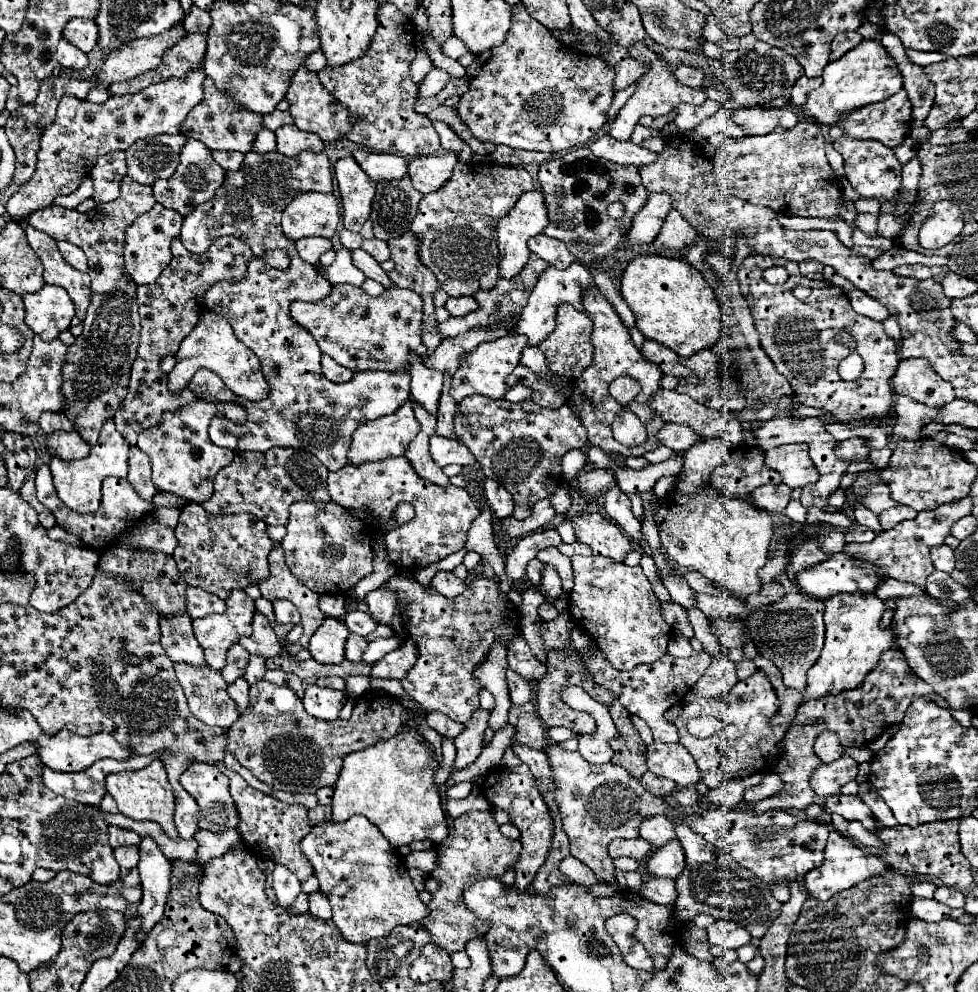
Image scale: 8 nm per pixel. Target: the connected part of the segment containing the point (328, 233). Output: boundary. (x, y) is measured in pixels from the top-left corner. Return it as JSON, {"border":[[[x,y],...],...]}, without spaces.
{"border":[[[303,192],[295,196],[291,204],[283,210],[283,232],[291,240],[321,236],[331,238],[341,220],[339,202],[333,194]]]}

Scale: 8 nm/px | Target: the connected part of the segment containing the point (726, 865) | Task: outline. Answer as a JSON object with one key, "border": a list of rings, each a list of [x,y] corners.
{"border":[[[669,814],[667,816],[673,826],[675,834],[685,850],[685,870],[677,878],[677,900],[675,900],[675,916],[679,922],[691,922],[697,914],[711,914],[713,918],[733,920],[749,930],[749,934],[759,940],[767,930],[769,924],[777,918],[777,912],[781,910],[781,902],[773,898],[771,888],[759,880],[751,870],[741,868],[731,854],[711,846],[703,840],[697,832],[691,830],[679,816]]]}

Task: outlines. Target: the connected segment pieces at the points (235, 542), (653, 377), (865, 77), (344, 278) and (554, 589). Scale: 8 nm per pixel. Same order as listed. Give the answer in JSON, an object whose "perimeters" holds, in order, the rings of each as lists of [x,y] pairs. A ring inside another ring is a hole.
{"perimeters":[[[[187,504],[181,508],[179,524],[175,528],[177,536],[177,548],[173,552],[173,558],[177,562],[179,572],[187,580],[189,586],[199,586],[211,594],[217,594],[221,600],[227,600],[229,592],[235,588],[247,588],[249,584],[261,584],[263,580],[269,578],[269,564],[267,556],[273,548],[273,542],[267,536],[267,526],[261,524],[255,516],[249,514],[209,514],[201,504]]],[[[597,286],[587,288],[583,292],[583,310],[589,316],[589,320],[593,322],[593,332],[591,332],[591,344],[595,346],[595,358],[593,364],[583,372],[583,376],[575,382],[573,386],[573,402],[577,406],[577,412],[583,418],[583,424],[589,432],[589,444],[603,448],[607,454],[623,454],[623,456],[643,456],[645,452],[649,452],[651,448],[657,446],[655,434],[657,428],[661,426],[663,420],[657,420],[657,416],[653,416],[653,410],[647,408],[647,400],[649,396],[653,396],[653,392],[657,392],[659,388],[659,380],[663,376],[663,372],[649,364],[647,360],[641,358],[639,348],[633,344],[627,328],[623,326],[621,318],[617,316],[615,308],[611,306],[611,302],[601,294],[601,290]],[[619,376],[631,376],[637,378],[641,384],[641,392],[629,402],[629,410],[633,414],[639,416],[639,420],[645,424],[647,428],[647,442],[643,446],[623,446],[619,444],[613,434],[611,434],[611,424],[617,412],[621,412],[621,404],[609,394],[609,384],[619,378]]],[[[863,40],[853,52],[845,54],[837,62],[829,62],[823,72],[823,84],[815,90],[809,90],[807,102],[801,106],[801,112],[813,118],[817,124],[835,126],[843,116],[859,110],[867,104],[883,102],[889,96],[897,94],[903,88],[901,72],[891,56],[887,56],[885,48],[879,42]]],[[[339,250],[336,253],[335,262],[331,266],[317,266],[317,272],[329,282],[329,284],[353,284],[361,286],[365,282],[365,274],[353,266],[349,260],[349,250]]],[[[545,564],[545,568],[543,568],[541,588],[543,588],[553,600],[559,598],[559,594],[561,594],[561,578],[559,578],[557,570],[555,570],[553,566],[549,566],[549,564]]]]}

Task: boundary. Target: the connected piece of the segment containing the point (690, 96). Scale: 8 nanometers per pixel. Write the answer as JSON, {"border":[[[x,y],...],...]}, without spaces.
{"border":[[[633,42],[633,44],[627,48],[627,52],[629,52],[629,56],[631,56],[633,60],[637,60],[637,62],[641,62],[641,64],[645,66],[645,74],[637,80],[637,90],[635,90],[633,96],[627,100],[627,104],[619,110],[617,118],[615,118],[613,124],[611,124],[609,134],[611,134],[615,140],[629,140],[629,138],[631,138],[631,132],[633,132],[633,126],[635,126],[635,124],[639,122],[639,118],[645,116],[645,114],[657,118],[657,116],[661,116],[661,114],[669,114],[675,106],[679,106],[679,104],[683,104],[683,102],[685,102],[685,104],[693,104],[693,106],[701,106],[701,104],[707,100],[707,96],[705,96],[705,92],[703,92],[701,88],[689,88],[689,86],[685,86],[685,84],[679,84],[679,82],[675,80],[673,72],[669,70],[669,64],[667,64],[663,58],[659,58],[653,50],[649,50],[643,42]]]}

